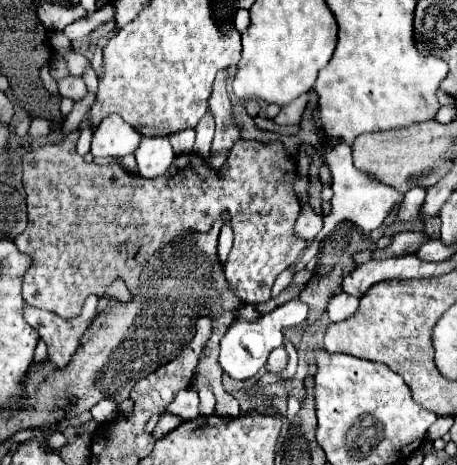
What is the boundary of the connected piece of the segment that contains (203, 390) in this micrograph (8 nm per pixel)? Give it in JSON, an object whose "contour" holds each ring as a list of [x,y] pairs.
{"contour":[[[208,385],[200,387],[198,390],[198,395],[200,399],[200,412],[203,416],[210,416],[214,414],[215,408],[215,397],[213,393],[210,393],[210,389],[208,389]]]}

